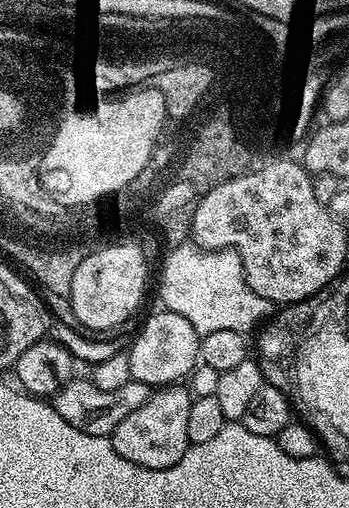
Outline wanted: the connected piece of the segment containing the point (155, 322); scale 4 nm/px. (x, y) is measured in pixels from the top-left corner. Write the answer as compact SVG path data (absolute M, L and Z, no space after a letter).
M158 310L145 322L127 351L133 381L162 388L181 381L182 377L189 377L199 361L199 339L200 335L184 316L171 310Z

